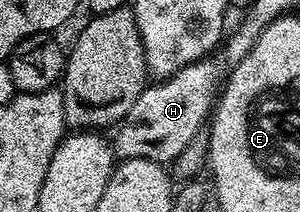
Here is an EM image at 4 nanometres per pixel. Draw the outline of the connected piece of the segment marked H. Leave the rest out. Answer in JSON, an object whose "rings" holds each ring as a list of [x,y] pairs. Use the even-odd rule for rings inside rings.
{"rings":[[[210,58],[199,59],[168,79],[144,87],[141,97],[137,97],[133,109],[129,109],[126,119],[114,132],[113,151],[120,160],[148,159],[167,165],[170,159],[178,160],[192,146],[199,129],[208,122],[221,83],[219,67],[211,62]]]}

